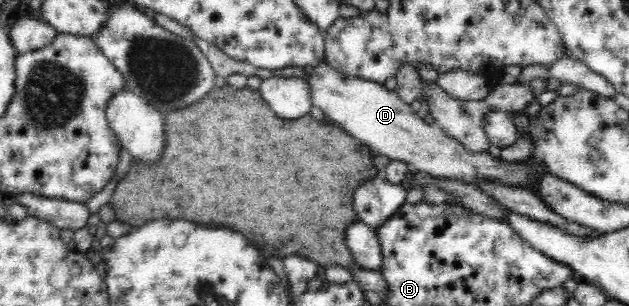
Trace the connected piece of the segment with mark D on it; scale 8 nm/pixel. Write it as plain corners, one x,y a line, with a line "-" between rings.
327,61
312,66
305,75
312,106
324,113
326,121
333,121
347,135
370,148
375,154
387,155
395,161
405,161
412,171
424,172
433,177
452,177
457,181
471,184
473,179
494,179
514,185
527,185
535,179
533,171
506,162
500,157
493,158
488,152
473,153
461,143
448,137
429,120
417,116
407,103
385,86
355,77
347,77

